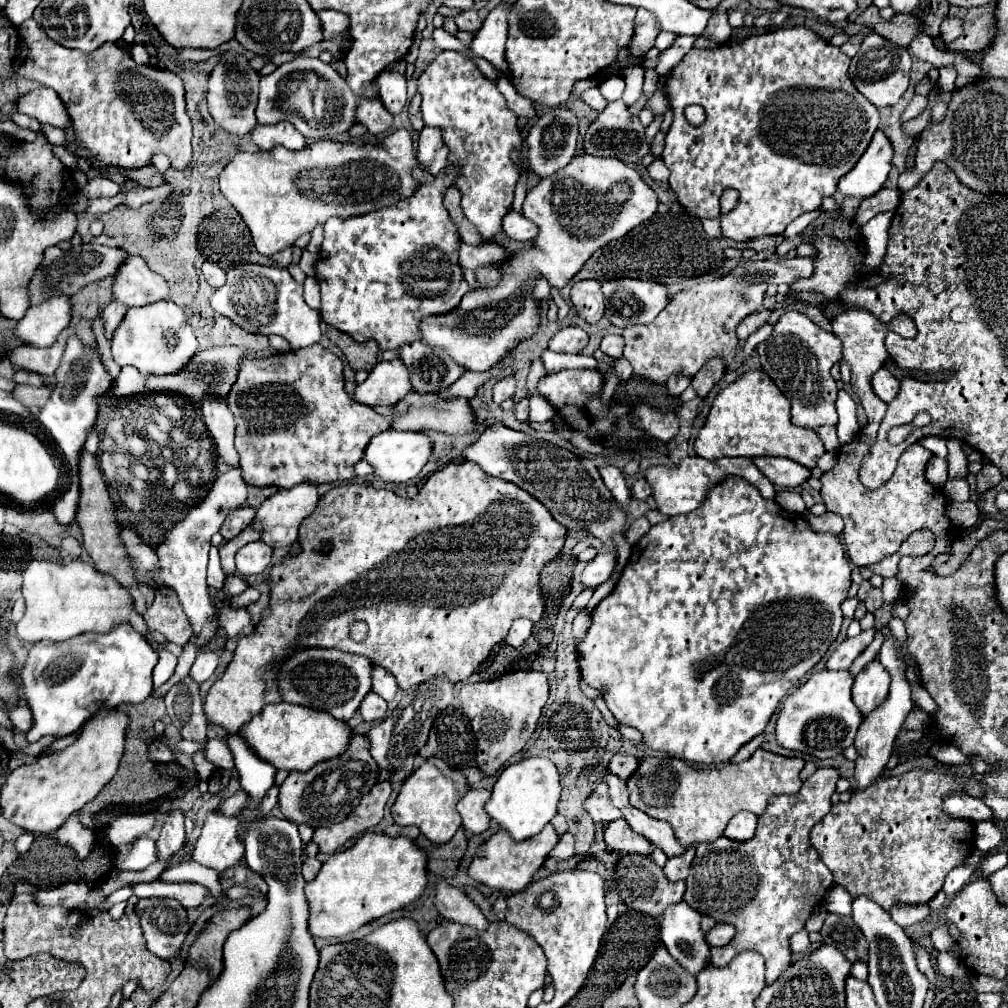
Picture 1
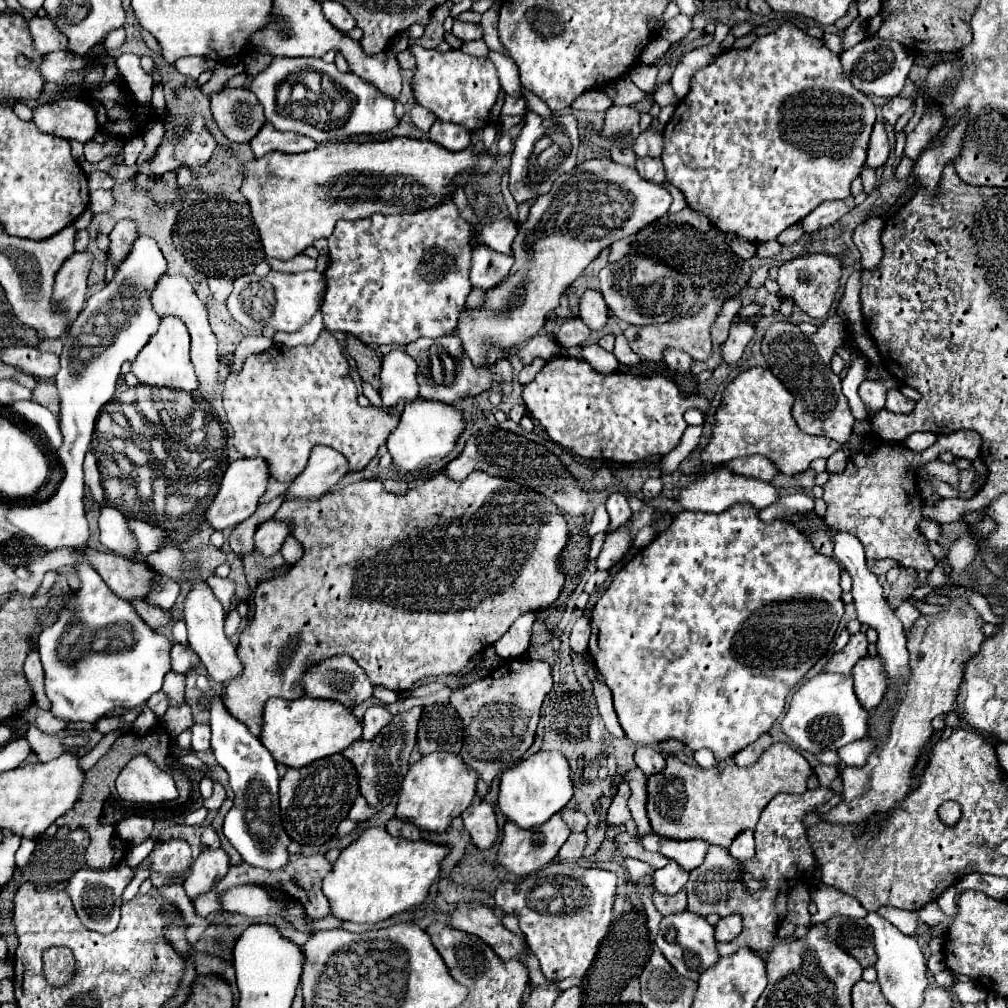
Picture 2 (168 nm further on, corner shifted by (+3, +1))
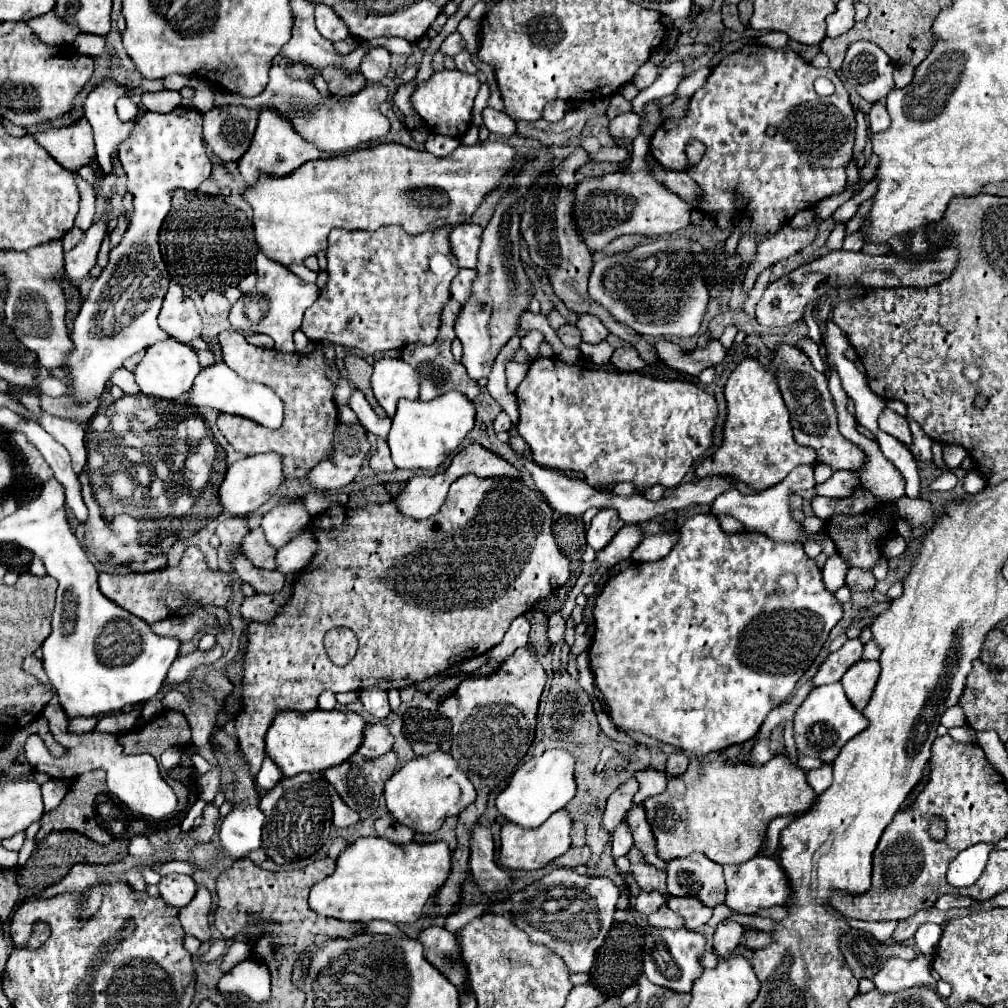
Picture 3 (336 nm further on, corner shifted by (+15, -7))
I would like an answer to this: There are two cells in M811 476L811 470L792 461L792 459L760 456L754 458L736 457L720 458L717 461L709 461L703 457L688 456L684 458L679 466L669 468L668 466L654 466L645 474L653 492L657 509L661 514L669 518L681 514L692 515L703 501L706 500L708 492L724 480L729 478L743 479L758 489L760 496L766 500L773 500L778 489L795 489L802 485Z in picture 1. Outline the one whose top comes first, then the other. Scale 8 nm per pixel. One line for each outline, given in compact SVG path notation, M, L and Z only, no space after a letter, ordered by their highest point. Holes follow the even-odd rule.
M688 456L680 462L679 466L673 468L654 466L648 469L645 474L645 480L652 488L657 509L669 518L681 514L692 515L695 510L703 505L708 492L711 492L714 486L722 484L724 480L729 478L743 479L743 481L756 487L760 496L766 500L773 500L778 491L775 485L772 485L768 478L760 473L760 470L754 464L753 458L746 457L720 458L714 462L699 456Z
M760 456L753 458L760 473L777 489L795 489L811 476L811 470L792 459Z

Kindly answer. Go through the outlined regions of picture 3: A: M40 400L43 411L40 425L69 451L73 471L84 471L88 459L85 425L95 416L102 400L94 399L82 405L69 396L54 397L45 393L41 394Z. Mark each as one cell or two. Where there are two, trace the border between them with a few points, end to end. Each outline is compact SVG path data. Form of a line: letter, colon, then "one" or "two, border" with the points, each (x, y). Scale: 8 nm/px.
A: two, border (43, 412), (72, 419), (84, 426)

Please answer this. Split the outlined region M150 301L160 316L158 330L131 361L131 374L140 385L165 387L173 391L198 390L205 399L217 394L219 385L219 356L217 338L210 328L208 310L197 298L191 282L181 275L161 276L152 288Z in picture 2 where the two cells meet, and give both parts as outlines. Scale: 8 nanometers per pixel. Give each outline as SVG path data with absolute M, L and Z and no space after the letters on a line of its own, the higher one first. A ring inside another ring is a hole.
M181 275L161 276L152 288L150 301L153 311L158 316L174 315L185 323L190 334L190 360L194 366L196 378L198 380L198 392L210 399L217 394L219 385L219 356L217 355L217 338L210 328L208 310L206 306L197 298L197 293L191 286L191 282Z
M160 316L158 330L150 336L149 342L131 361L131 374L139 380L140 385L165 387L173 391L193 392L198 390L198 380L190 360L190 334L185 323L178 316Z

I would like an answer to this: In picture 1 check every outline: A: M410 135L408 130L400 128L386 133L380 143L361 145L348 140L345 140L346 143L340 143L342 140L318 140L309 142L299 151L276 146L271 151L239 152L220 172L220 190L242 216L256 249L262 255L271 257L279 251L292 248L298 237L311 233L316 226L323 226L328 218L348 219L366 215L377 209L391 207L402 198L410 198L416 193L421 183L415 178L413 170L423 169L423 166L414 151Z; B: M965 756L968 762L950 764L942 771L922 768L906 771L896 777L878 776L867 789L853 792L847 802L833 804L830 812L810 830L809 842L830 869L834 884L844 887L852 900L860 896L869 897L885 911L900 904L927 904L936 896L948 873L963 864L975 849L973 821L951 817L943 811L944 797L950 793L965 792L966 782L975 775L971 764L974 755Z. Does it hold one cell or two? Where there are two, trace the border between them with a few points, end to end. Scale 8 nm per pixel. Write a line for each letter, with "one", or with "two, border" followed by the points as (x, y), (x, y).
A: one
B: one

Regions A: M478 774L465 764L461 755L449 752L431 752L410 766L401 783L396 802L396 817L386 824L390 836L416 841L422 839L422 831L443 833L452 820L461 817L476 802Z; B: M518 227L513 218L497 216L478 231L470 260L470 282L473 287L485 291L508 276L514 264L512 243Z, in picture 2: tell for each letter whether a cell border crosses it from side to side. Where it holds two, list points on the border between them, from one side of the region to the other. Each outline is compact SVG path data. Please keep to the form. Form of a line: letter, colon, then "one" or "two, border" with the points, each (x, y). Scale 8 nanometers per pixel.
A: two, border (396, 818), (411, 821), (421, 831)
B: two, border (476, 243), (484, 243), (494, 250), (511, 253)

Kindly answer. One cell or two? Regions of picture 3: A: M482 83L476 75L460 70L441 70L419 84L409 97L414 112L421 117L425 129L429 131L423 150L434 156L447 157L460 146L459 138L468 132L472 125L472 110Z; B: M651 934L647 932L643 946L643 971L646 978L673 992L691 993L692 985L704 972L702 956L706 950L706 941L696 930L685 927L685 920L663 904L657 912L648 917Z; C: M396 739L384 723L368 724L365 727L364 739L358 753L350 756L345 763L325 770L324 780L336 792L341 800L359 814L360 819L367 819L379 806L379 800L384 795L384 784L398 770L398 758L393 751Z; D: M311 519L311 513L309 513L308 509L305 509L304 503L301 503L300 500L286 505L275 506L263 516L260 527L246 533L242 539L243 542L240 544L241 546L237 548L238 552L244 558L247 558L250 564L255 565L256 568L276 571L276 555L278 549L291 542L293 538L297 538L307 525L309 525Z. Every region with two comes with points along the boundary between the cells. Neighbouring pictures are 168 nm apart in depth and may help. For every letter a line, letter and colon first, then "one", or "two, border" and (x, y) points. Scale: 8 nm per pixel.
A: two, border (429, 133), (447, 134), (458, 138)
B: two, border (684, 927), (670, 929), (668, 927), (652, 926), (649, 928)
C: two, border (392, 749), (376, 758), (366, 758), (358, 754)
D: two, border (260, 526), (266, 540), (277, 549)

